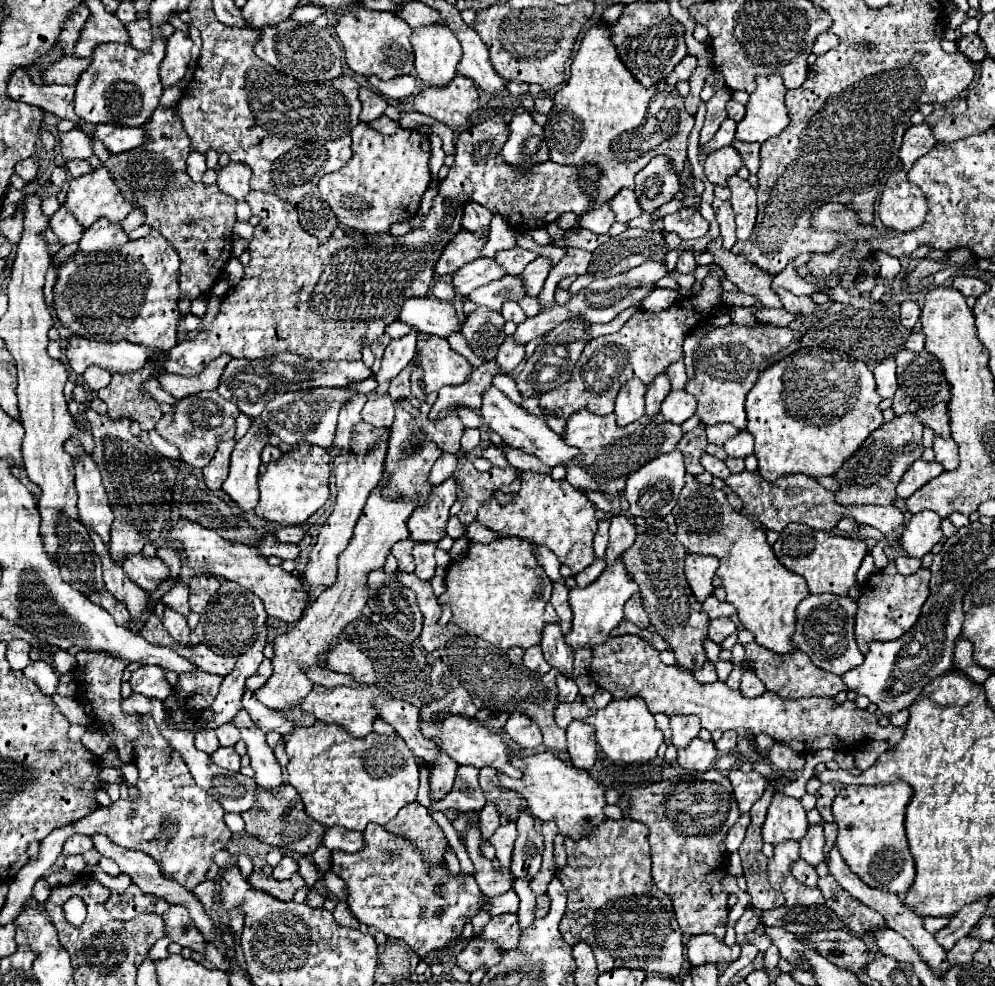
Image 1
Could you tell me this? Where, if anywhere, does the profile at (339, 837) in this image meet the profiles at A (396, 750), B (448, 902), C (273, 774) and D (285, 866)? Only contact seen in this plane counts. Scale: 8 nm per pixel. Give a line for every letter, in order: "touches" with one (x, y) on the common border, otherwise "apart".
A: touches (344, 827)
B: touches (352, 852)
C: apart
D: apart

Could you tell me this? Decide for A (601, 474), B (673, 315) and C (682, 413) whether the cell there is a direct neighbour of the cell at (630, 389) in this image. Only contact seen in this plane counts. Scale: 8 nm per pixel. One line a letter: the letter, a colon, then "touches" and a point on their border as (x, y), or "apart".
A: touches (626, 425)
B: touches (624, 384)
C: apart

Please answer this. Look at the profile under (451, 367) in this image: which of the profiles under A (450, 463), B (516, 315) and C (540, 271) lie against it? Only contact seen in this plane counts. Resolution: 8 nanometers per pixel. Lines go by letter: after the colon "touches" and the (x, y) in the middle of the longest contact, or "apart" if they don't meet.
A: apart
B: apart
C: apart

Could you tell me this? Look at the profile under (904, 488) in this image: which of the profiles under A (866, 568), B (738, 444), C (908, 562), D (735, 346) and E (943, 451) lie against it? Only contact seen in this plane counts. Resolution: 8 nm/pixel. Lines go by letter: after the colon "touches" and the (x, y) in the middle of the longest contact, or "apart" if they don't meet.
A: apart
B: apart
C: apart
D: apart
E: touches (940, 464)

